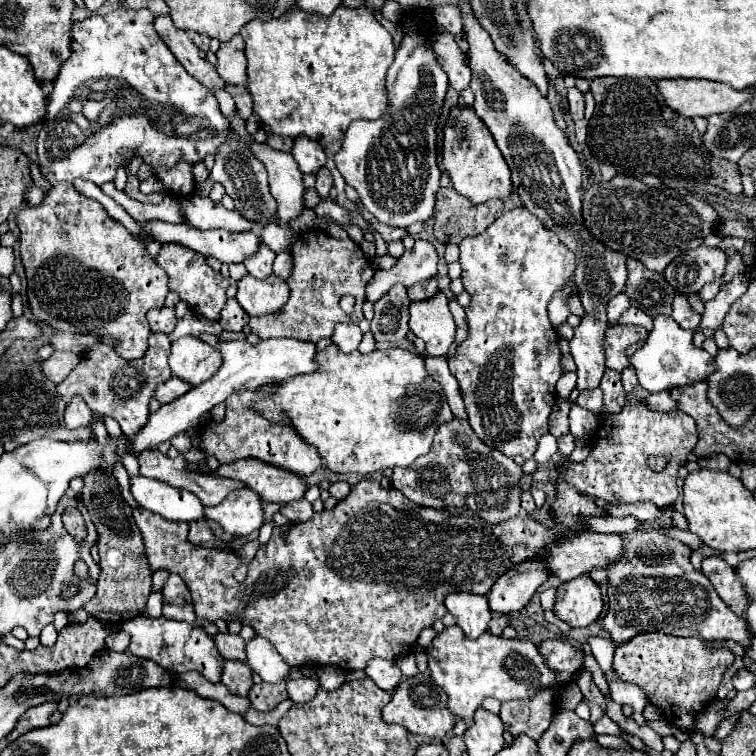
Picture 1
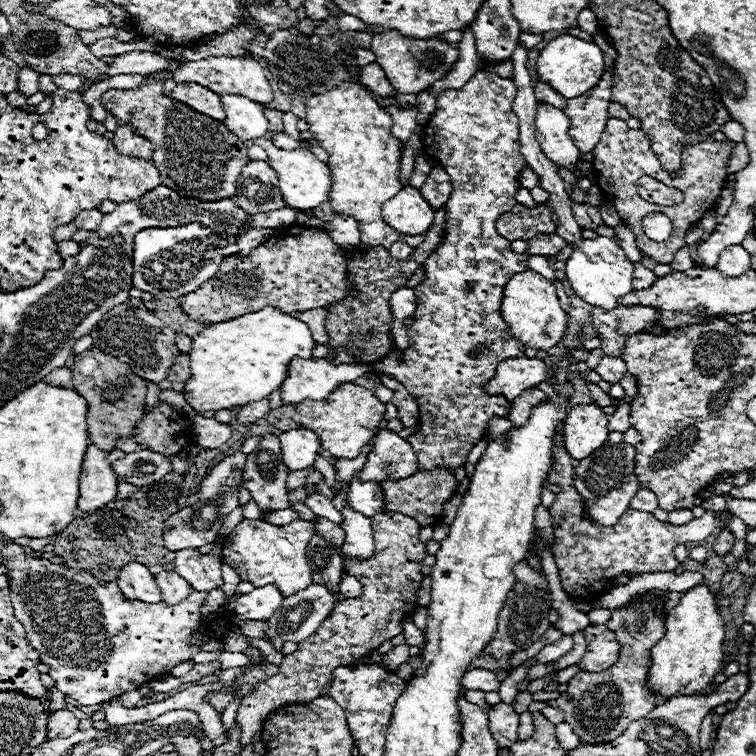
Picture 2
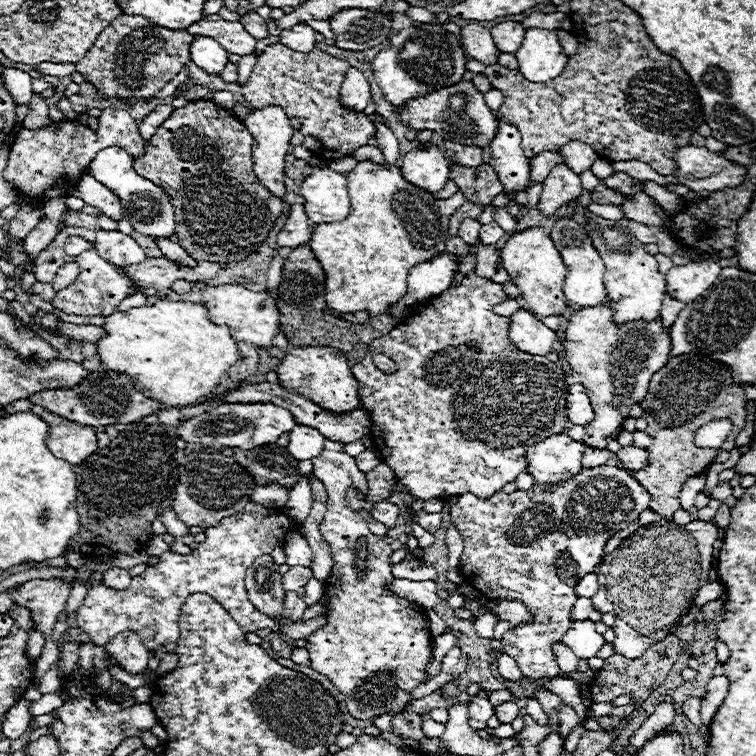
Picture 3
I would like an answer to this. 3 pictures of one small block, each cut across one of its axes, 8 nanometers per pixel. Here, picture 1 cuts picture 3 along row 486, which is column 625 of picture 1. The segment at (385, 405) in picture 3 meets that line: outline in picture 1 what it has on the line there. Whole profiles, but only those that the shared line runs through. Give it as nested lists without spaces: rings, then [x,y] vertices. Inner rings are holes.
[[[628,402],[624,406],[624,410],[620,414],[612,414],[606,416],[604,422],[600,424],[598,436],[592,442],[592,450],[590,456],[580,462],[580,464],[566,464],[566,468],[562,470],[562,476],[556,482],[556,502],[552,504],[554,510],[554,518],[558,524],[564,524],[564,528],[568,532],[578,532],[580,524],[578,524],[578,516],[608,516],[604,510],[600,510],[594,504],[594,498],[604,498],[610,504],[626,504],[626,502],[654,502],[656,506],[672,506],[678,498],[678,468],[686,464],[688,454],[692,452],[692,448],[698,442],[698,430],[696,430],[696,422],[692,416],[674,410],[674,412],[654,412],[648,410],[646,404],[640,402]],[[650,456],[664,456],[670,460],[668,468],[664,472],[654,472],[648,466],[648,458]]]

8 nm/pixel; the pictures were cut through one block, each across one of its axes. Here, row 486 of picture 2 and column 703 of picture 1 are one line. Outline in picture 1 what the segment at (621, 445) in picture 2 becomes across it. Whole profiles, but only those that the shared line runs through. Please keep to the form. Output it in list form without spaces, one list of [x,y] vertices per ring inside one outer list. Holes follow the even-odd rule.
[[[662,508],[662,514],[650,522],[642,522],[634,532],[620,534],[624,538],[624,554],[618,556],[612,564],[608,564],[608,612],[602,620],[602,630],[614,644],[624,644],[642,632],[664,632],[672,636],[702,636],[702,640],[714,638],[732,638],[740,642],[746,650],[750,644],[750,636],[746,632],[744,618],[736,616],[716,594],[710,580],[690,564],[692,550],[676,538],[664,534],[666,528],[672,528],[672,508]],[[666,604],[680,604],[680,610],[666,608]]]

